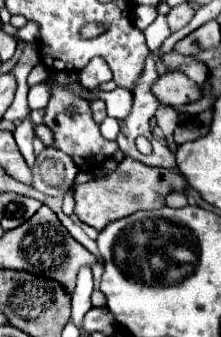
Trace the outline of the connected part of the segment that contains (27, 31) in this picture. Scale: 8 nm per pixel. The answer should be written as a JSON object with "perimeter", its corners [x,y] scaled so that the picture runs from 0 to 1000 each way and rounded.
{"perimeter":[[[122,62],[122,74],[86,86],[86,110],[131,128],[158,128],[176,116],[176,74],[158,74],[149,62]]]}

